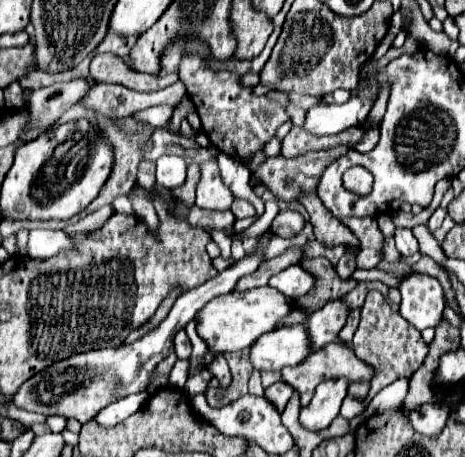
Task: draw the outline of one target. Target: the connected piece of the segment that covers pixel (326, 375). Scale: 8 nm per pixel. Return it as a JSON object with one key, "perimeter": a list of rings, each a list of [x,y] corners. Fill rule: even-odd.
{"perimeter":[[[335,341],[327,347],[323,347],[321,351],[315,351],[311,353],[303,363],[295,365],[295,367],[285,367],[281,371],[283,375],[283,381],[287,381],[293,389],[297,389],[301,393],[301,403],[307,405],[315,393],[315,387],[323,381],[323,379],[335,379],[335,377],[345,377],[349,383],[355,383],[355,381],[371,381],[375,377],[375,367],[369,365],[367,361],[359,359],[353,351],[353,347],[349,343],[343,343],[343,341]]]}

